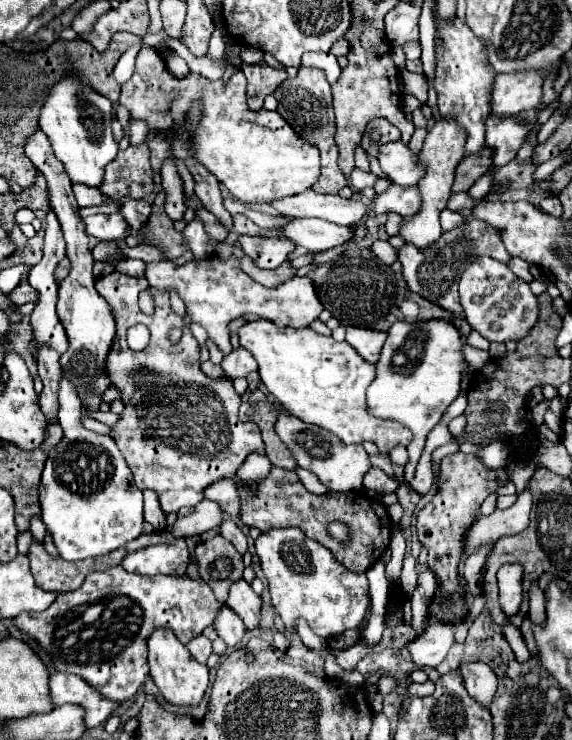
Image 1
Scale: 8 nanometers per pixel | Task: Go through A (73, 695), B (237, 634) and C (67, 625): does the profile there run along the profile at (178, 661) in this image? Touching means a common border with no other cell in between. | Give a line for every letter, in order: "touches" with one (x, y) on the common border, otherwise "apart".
A: apart
B: apart
C: touches (149, 636)

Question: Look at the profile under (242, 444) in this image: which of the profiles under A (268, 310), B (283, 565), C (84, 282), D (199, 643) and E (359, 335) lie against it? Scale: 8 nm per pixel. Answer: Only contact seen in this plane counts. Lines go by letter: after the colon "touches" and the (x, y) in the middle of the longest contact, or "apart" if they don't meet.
A: touches (153, 286)
B: apart
C: touches (115, 330)
D: apart
E: apart

